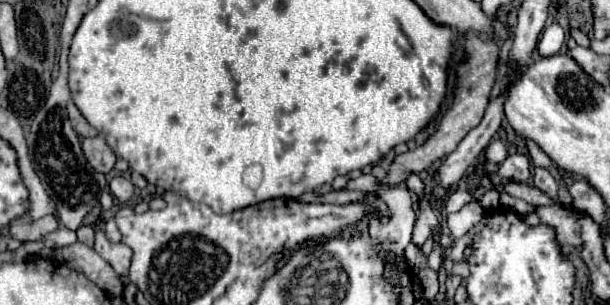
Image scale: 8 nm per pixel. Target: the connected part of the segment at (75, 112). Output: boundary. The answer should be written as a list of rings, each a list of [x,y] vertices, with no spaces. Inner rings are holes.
[[[73,101],[67,105],[67,111],[69,111],[69,121],[71,121],[73,129],[75,129],[81,137],[95,137],[95,135],[97,135],[97,131],[87,123],[87,119],[79,113],[79,109],[75,107]]]

